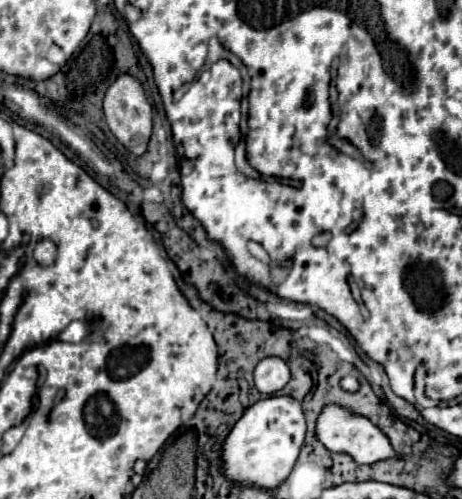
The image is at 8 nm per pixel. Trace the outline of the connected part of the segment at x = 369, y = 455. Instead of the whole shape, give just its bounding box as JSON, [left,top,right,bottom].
[317,405,395,463]

